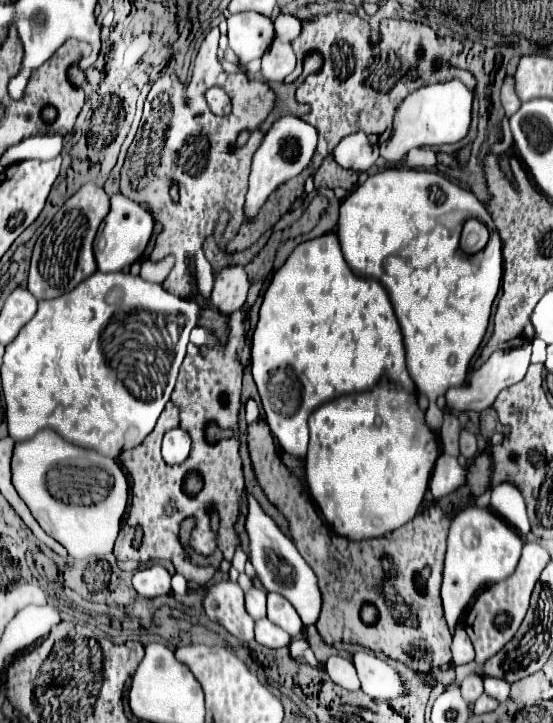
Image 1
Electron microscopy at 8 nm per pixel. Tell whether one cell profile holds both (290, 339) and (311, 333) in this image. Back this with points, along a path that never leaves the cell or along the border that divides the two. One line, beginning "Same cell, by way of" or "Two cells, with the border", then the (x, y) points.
Same cell, by way of (301, 338)

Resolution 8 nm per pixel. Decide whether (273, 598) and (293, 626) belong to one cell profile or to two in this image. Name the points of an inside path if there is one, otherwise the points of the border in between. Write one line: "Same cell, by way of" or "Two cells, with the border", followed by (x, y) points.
Same cell, by way of (285, 611)

